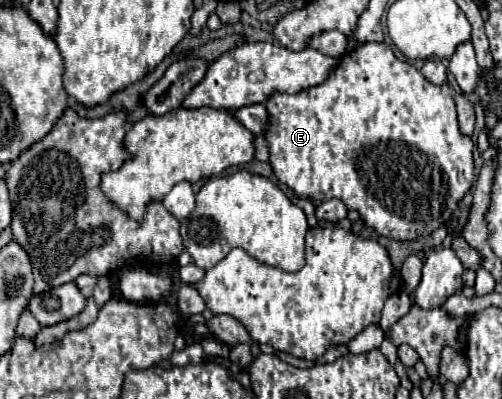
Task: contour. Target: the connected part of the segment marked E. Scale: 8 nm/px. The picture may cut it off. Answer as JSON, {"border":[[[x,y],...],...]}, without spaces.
{"border":[[[359,43],[357,47],[349,49],[337,63],[337,67],[329,73],[329,77],[315,87],[303,89],[299,93],[273,93],[267,97],[265,107],[269,113],[269,125],[265,131],[265,139],[269,145],[269,165],[275,173],[275,177],[285,183],[289,189],[295,191],[297,197],[309,197],[313,201],[329,201],[331,197],[341,199],[347,209],[353,209],[361,215],[367,227],[375,229],[377,235],[397,239],[397,241],[411,241],[423,235],[431,235],[437,227],[445,225],[455,211],[461,197],[471,189],[473,185],[473,141],[471,137],[461,135],[457,125],[457,113],[455,113],[455,89],[449,85],[433,85],[429,83],[411,63],[401,61],[395,57],[391,47],[387,43]]]}

